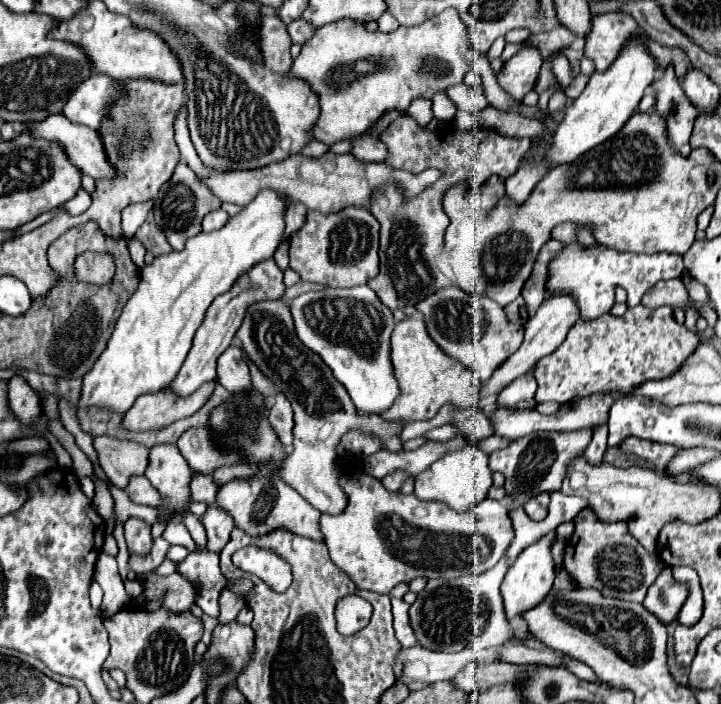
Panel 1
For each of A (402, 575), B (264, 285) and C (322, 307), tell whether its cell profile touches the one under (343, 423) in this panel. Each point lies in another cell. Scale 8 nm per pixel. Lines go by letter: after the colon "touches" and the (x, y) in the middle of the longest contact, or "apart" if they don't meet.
A: touches (345, 498)
B: touches (247, 308)
C: touches (326, 365)

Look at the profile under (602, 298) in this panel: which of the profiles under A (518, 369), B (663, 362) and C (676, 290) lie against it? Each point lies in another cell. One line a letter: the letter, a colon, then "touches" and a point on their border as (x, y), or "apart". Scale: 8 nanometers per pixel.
A: touches (568, 297)
B: touches (593, 319)
C: touches (657, 282)

